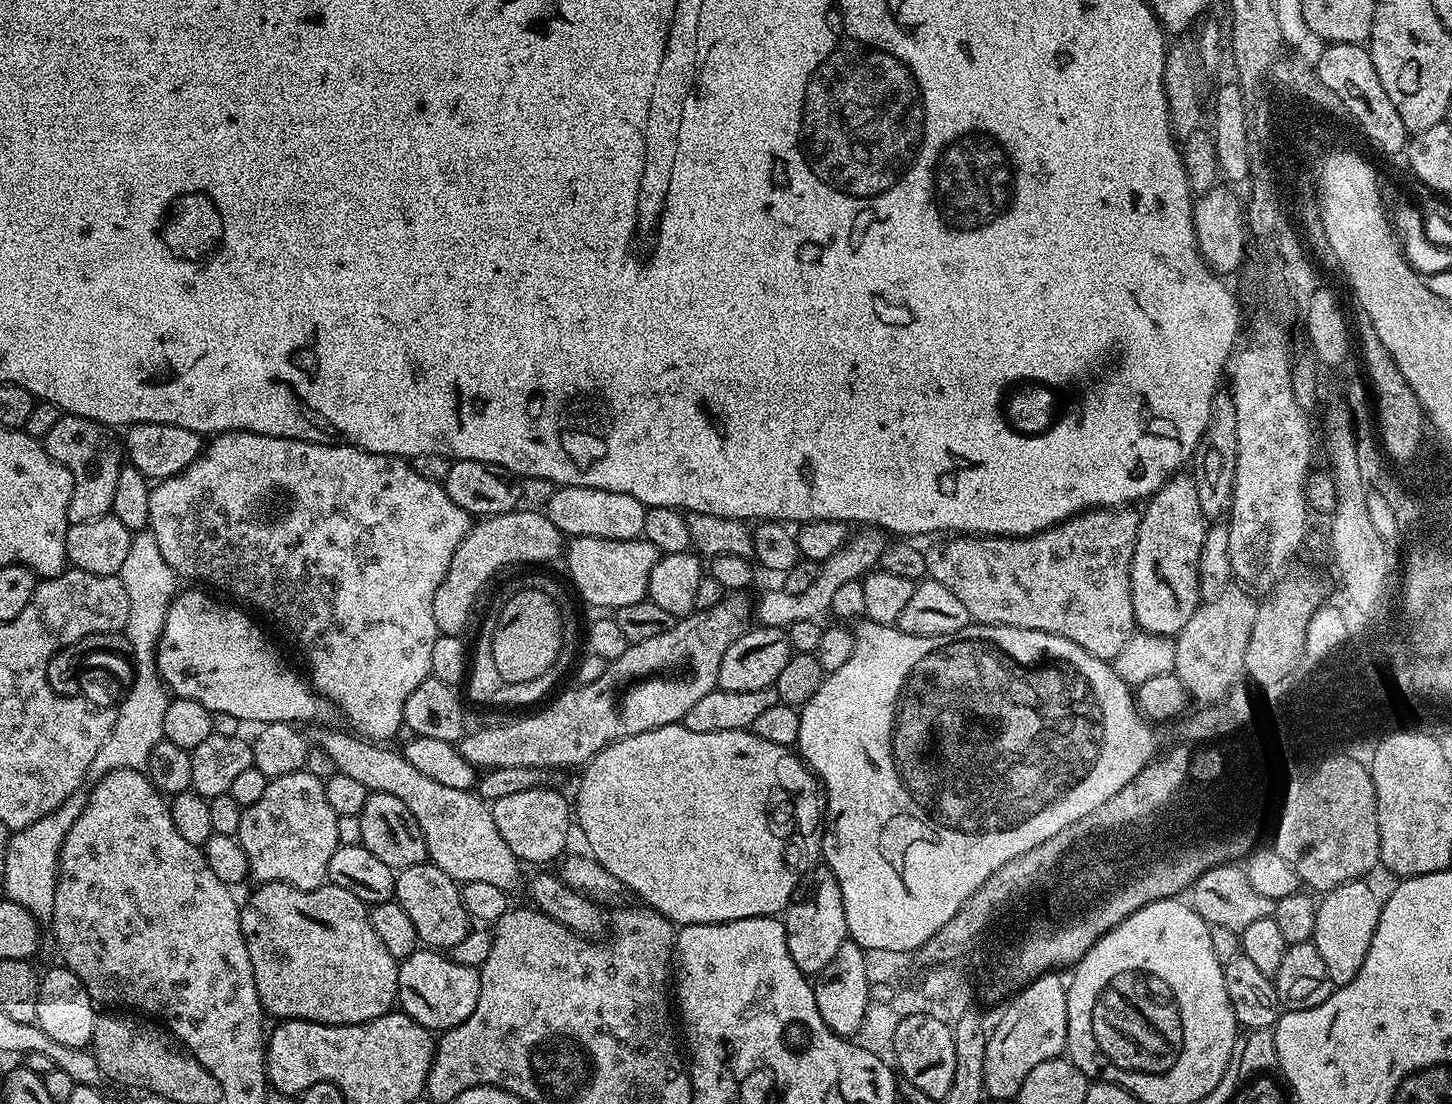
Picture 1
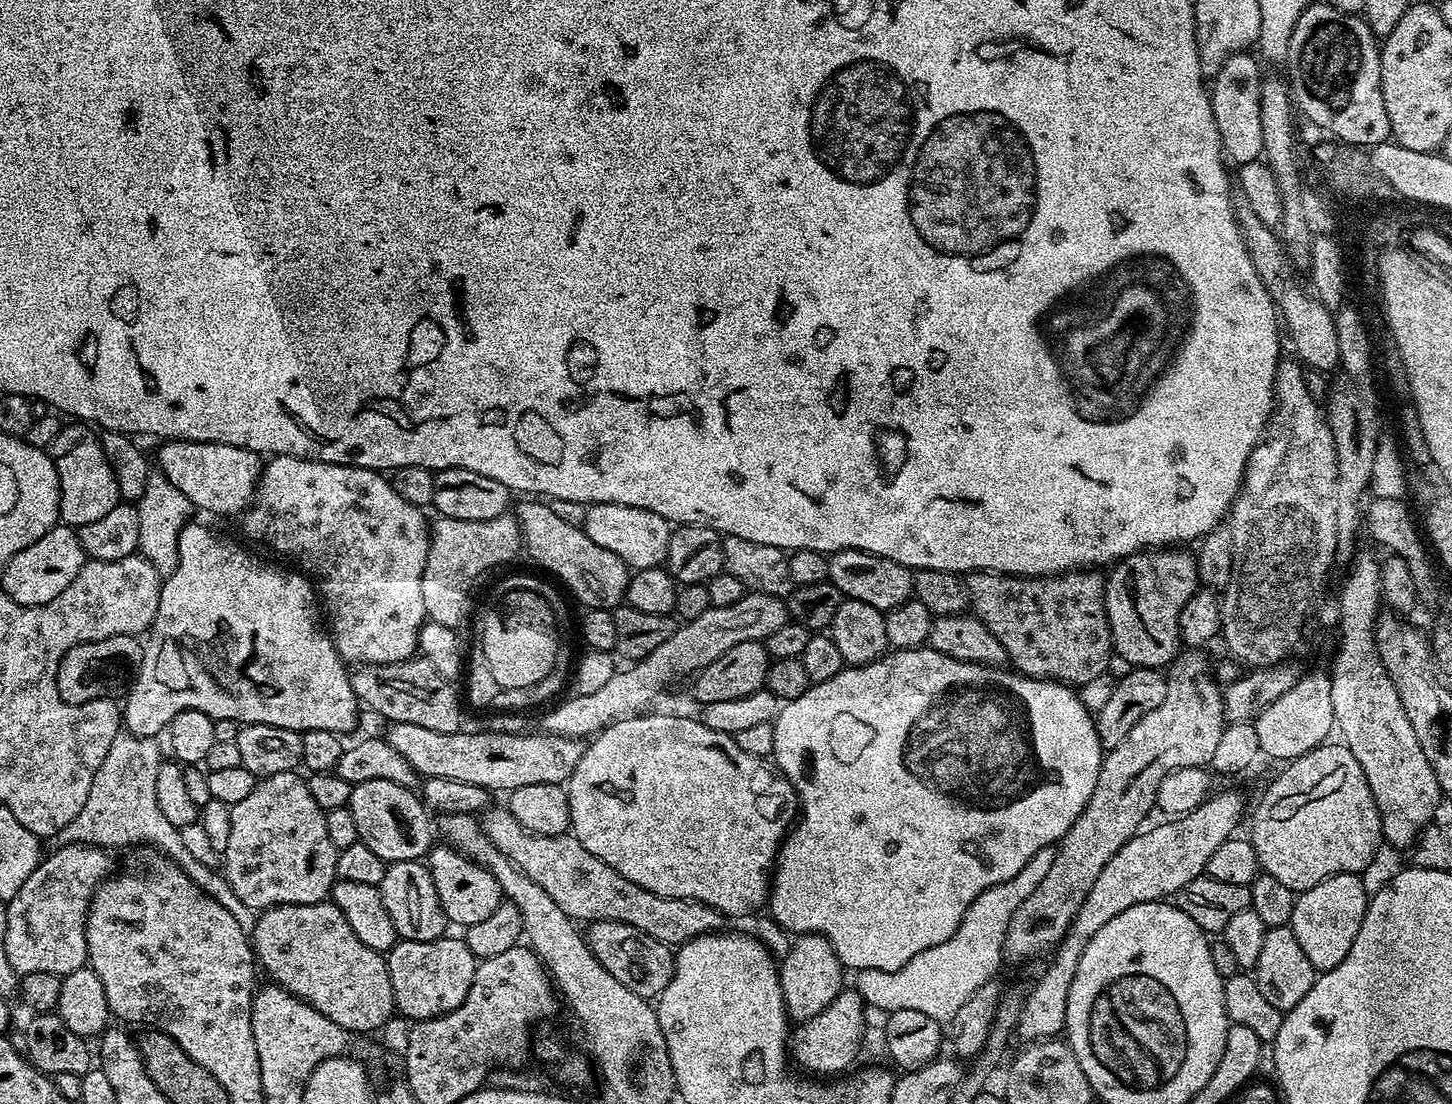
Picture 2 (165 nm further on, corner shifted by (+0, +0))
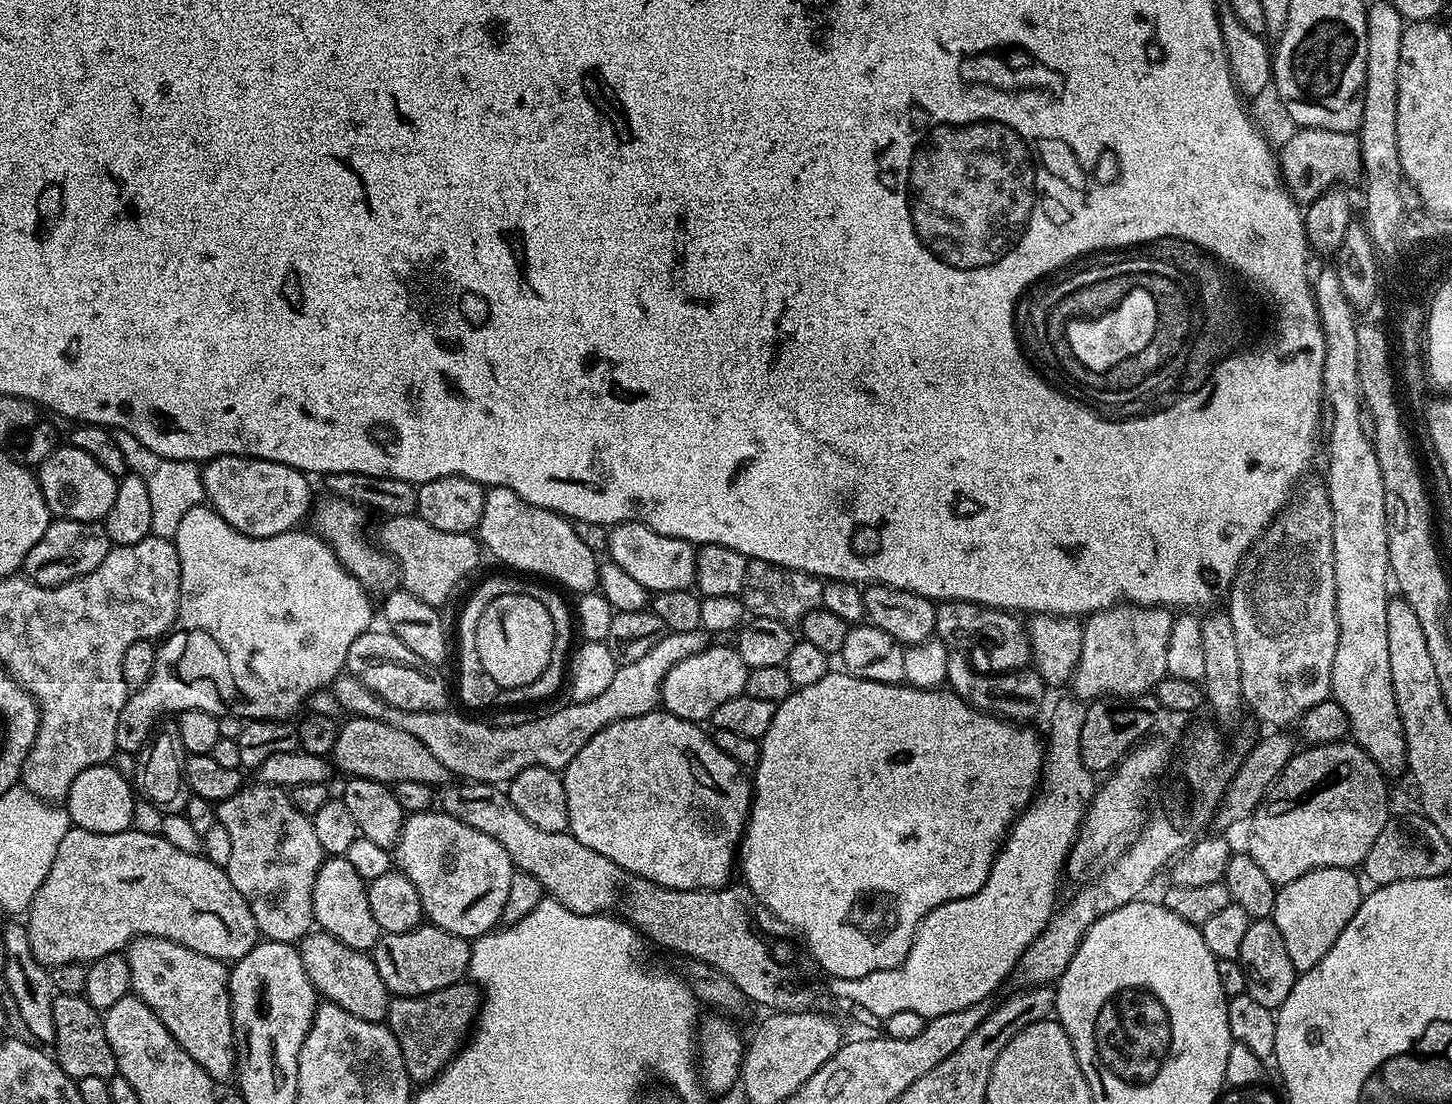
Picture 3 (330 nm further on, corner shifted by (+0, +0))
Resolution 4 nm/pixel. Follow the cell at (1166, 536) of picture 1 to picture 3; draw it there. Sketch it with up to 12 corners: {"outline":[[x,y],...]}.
{"outline":[[1127,602],[1083,621],[1081,701],[1151,693],[1174,616]]}

